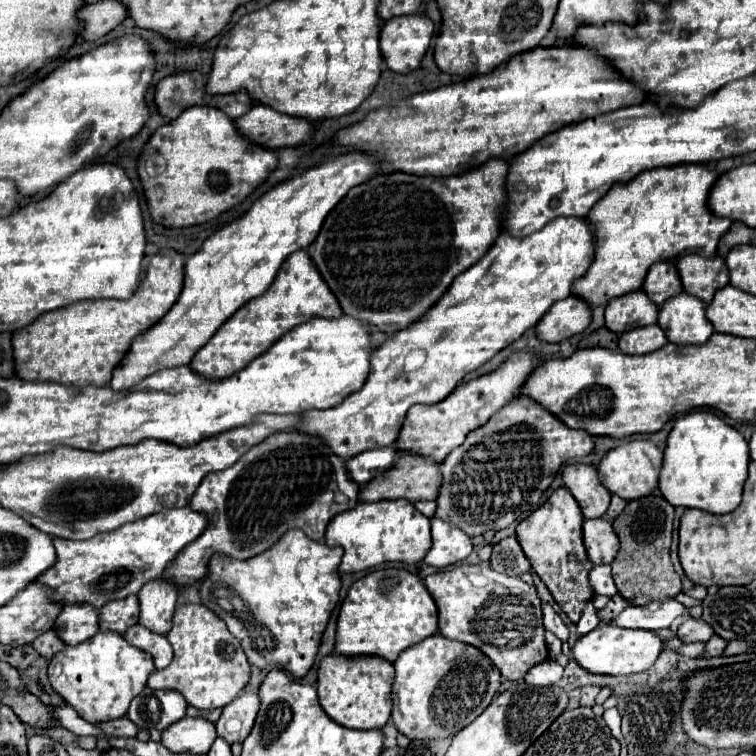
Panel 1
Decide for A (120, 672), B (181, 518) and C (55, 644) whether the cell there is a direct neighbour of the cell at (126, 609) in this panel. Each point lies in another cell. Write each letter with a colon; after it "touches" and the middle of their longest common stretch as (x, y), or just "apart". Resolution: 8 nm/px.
A: touches (112, 630)
B: touches (117, 598)
C: apart

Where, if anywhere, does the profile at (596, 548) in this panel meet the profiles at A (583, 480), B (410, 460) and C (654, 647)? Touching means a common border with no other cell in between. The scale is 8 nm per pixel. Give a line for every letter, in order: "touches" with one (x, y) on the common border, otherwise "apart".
A: touches (594, 518)
B: apart
C: apart

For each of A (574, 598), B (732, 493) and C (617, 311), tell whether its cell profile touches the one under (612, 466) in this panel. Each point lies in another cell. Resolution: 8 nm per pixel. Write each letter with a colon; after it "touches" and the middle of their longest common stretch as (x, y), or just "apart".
A: apart
B: touches (661, 469)
C: apart

